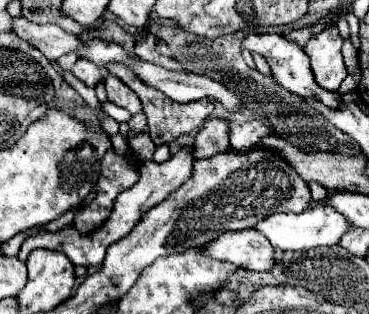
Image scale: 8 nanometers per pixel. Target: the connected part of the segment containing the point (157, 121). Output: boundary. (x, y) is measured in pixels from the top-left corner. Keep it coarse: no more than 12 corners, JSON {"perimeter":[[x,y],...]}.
{"perimeter":[[120,68],[148,118],[156,146],[198,128],[214,110],[210,100],[176,104]]}

